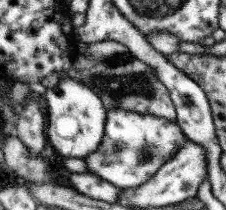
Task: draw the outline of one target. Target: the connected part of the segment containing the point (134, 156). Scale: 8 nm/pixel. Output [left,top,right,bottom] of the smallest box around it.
[84,108,186,189]

